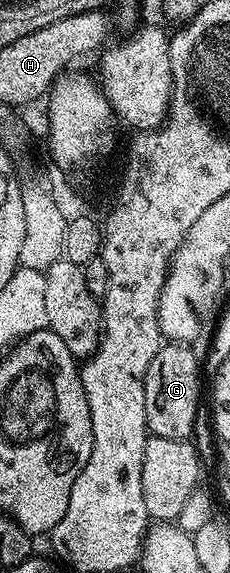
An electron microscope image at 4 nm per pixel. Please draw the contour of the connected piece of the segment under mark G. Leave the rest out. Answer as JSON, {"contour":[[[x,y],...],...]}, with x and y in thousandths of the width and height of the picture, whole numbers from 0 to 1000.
{"contour":[[[739,595],[704,600],[657,628],[630,658],[630,710],[639,747],[674,764],[726,768],[822,768],[857,743],[857,714],[874,709],[878,634],[857,634],[857,618],[822,600]]]}

